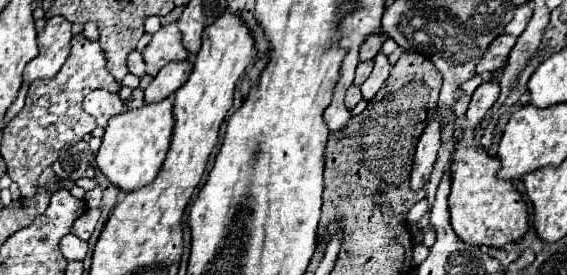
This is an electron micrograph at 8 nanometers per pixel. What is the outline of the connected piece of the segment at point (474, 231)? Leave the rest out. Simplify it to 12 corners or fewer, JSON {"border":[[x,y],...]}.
{"border":[[473,91],[453,153],[453,231],[501,249],[529,229],[527,205],[501,161],[471,139],[499,97]]}

